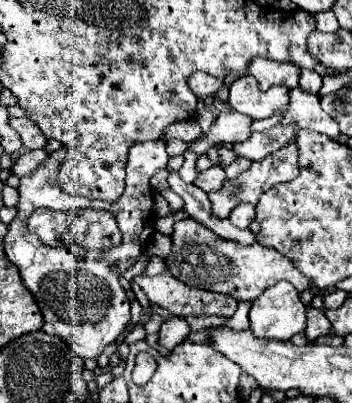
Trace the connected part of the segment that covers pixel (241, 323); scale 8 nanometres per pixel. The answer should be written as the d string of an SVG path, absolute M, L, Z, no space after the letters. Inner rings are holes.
M238 301L238 307L236 313L226 319L226 323L222 327L230 327L234 331L246 331L250 325L248 325L248 309L251 308L252 303L250 301Z

